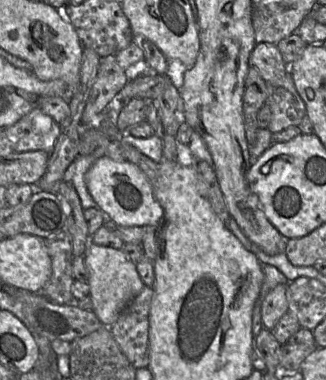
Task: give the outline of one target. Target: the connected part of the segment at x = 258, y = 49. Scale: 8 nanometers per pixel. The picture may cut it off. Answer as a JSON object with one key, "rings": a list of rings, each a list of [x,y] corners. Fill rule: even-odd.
{"rings":[[[256,43],[250,55],[250,66],[253,66],[258,71],[260,77],[265,82],[281,78],[287,70],[287,65],[285,64],[279,49],[272,43]]]}

